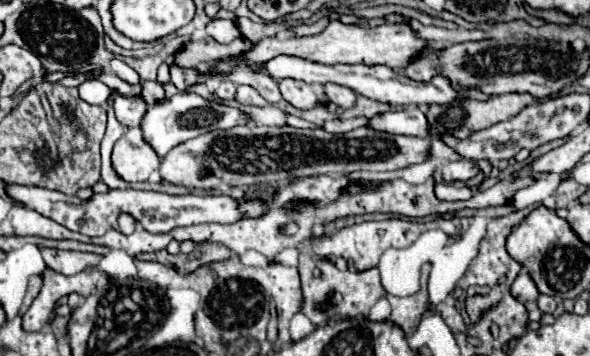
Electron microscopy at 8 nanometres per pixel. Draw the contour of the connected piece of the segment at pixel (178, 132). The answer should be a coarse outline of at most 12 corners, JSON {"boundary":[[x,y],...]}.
{"boundary":[[180,92],[150,106],[144,142],[162,158],[210,130],[232,128],[236,108]]}

